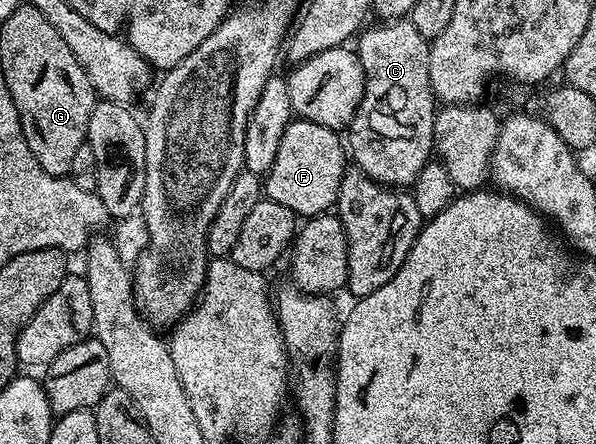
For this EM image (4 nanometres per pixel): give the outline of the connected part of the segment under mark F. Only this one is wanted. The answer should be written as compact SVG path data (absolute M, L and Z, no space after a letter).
M294 117L284 129L276 159L264 176L264 195L284 205L296 217L324 215L337 204L340 181L347 169L348 151L339 132Z

